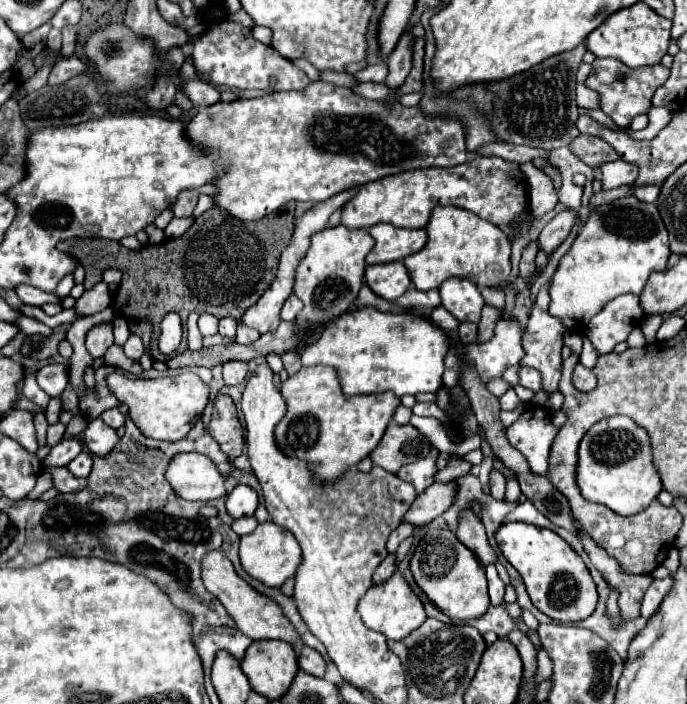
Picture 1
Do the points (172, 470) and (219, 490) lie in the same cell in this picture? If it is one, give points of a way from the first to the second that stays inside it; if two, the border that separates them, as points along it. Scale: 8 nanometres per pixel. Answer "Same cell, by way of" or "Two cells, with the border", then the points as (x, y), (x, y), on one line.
Same cell, by way of (180, 473), (214, 479)

